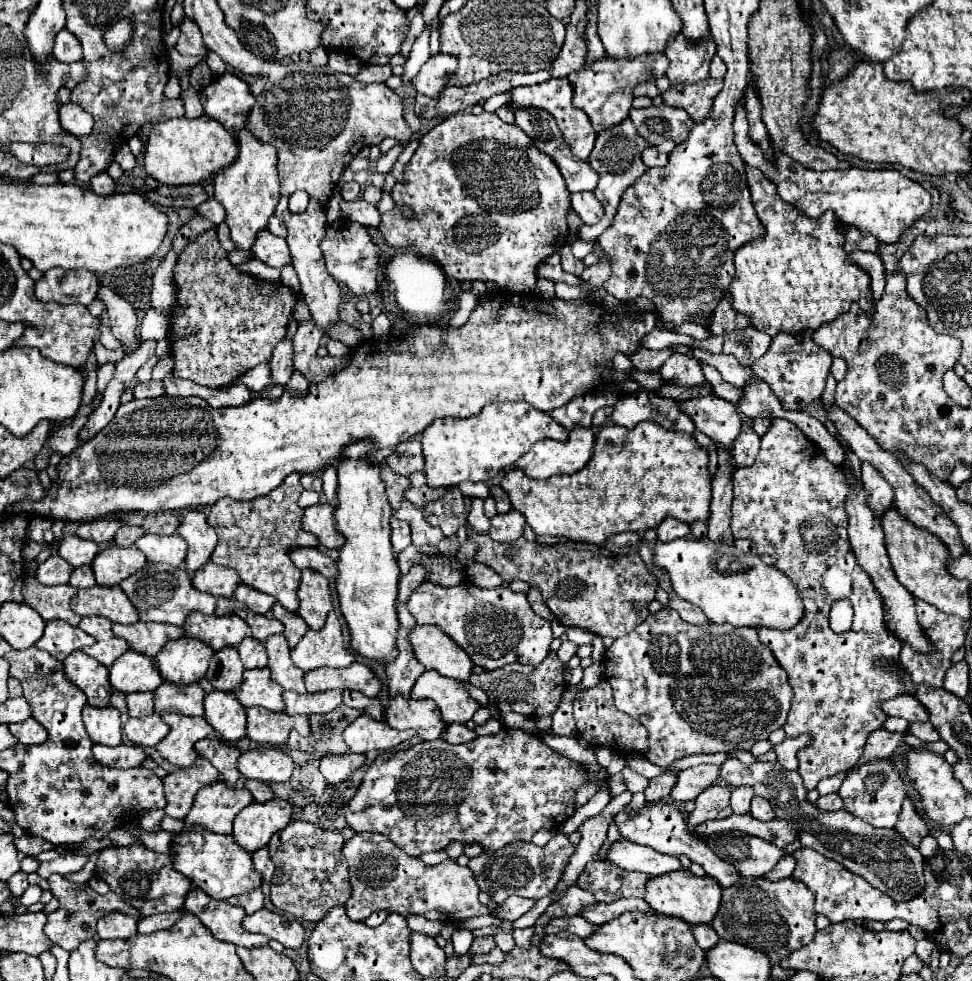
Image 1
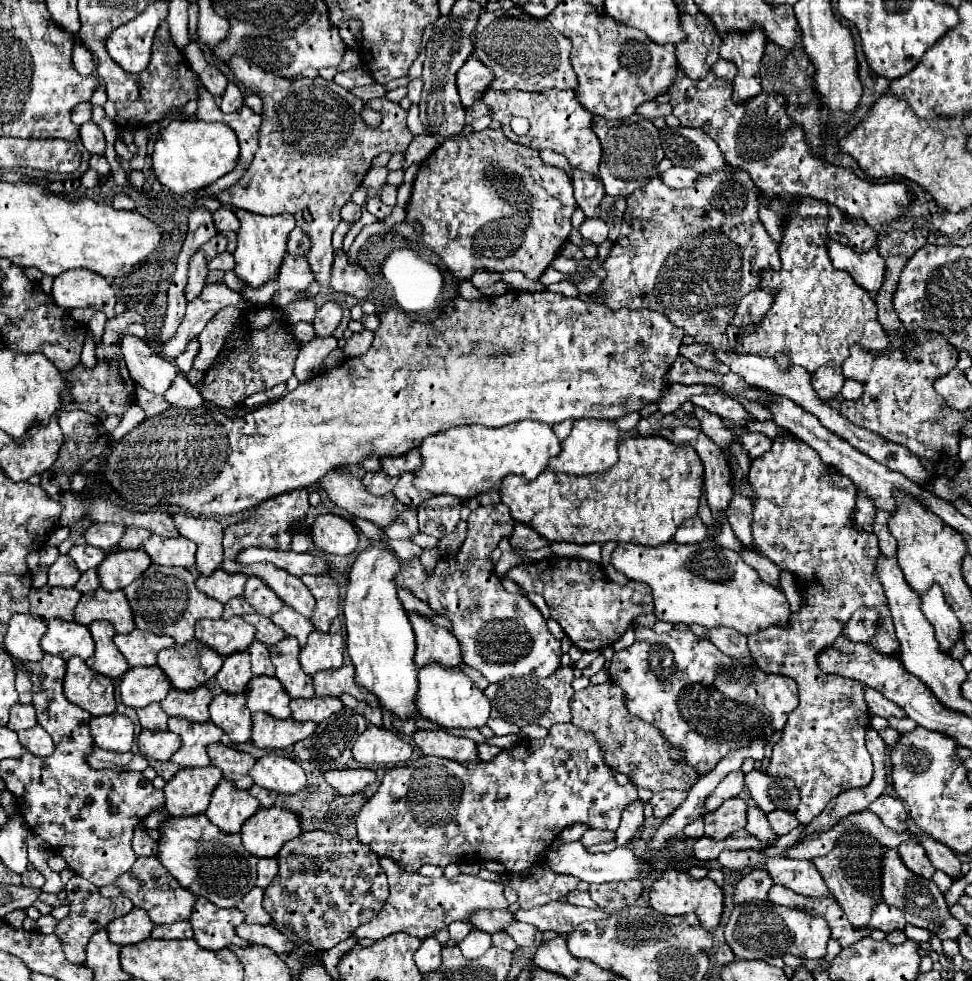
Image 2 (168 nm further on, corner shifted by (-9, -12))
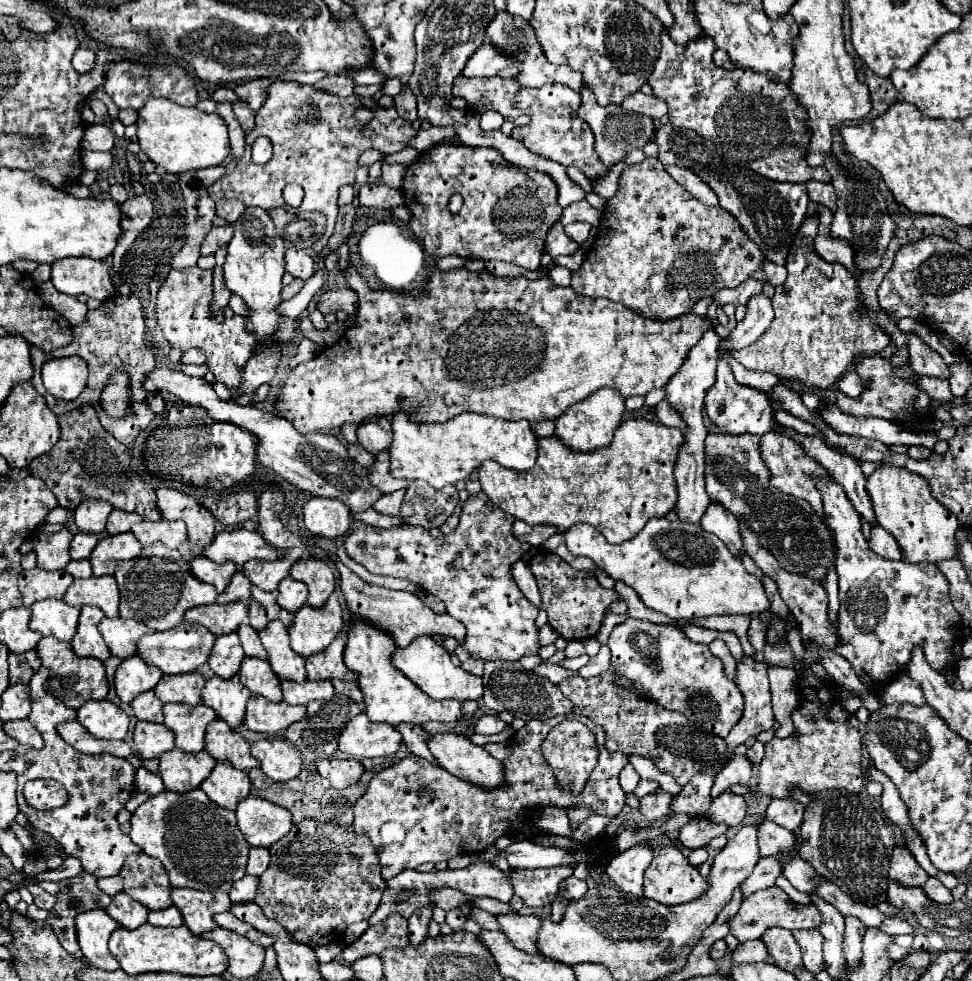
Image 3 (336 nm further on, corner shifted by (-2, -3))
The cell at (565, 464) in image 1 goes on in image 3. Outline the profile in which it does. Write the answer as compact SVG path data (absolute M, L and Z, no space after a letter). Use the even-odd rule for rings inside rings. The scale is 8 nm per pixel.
M600 388L594 394L590 394L588 398L584 398L584 402L578 402L576 406L570 406L556 420L556 436L560 436L560 440L576 452L600 450L600 448L604 448L612 442L614 430L618 428L618 424L622 422L622 414L626 412L624 402L626 402L626 398L618 390Z

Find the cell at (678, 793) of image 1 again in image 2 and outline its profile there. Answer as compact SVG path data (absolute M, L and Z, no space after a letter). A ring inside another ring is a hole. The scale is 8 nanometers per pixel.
M737 771L737 773L729 773L717 787L715 791L711 791L711 795L707 795L703 807L705 811L715 811L725 799L731 799L731 797L737 797L741 791L743 791L743 773Z

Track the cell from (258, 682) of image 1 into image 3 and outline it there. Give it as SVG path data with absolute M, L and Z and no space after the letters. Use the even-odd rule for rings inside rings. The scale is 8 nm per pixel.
M244 658L240 664L240 682L254 694L268 698L270 702L282 700L282 688L276 674L268 666L268 660L260 658Z

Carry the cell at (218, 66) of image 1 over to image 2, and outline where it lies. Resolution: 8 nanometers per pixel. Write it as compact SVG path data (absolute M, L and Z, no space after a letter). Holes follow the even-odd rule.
M229 81L229 83L227 83L227 89L225 89L225 93L223 93L221 111L223 111L223 113L231 113L231 111L237 111L241 105L243 105L241 89L239 89L233 81Z

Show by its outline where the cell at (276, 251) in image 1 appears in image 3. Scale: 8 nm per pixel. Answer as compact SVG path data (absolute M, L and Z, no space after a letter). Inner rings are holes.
M288 248L288 250L286 250L286 270L288 270L294 278L308 280L308 278L314 274L314 260L312 260L304 250Z

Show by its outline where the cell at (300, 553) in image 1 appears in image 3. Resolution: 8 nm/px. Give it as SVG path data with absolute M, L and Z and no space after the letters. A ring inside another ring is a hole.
M236 528L236 530L222 530L220 534L216 534L214 542L202 550L202 556L218 564L232 560L238 566L242 566L252 558L276 560L280 556L280 550L272 550L272 546L264 544L264 538L260 538L258 532Z

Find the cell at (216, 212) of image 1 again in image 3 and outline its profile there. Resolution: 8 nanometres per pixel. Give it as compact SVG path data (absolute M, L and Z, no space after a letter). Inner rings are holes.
M228 200L228 202L216 202L216 214L222 216L224 220L228 220L230 224L234 224L242 214L244 214L246 206L240 200Z

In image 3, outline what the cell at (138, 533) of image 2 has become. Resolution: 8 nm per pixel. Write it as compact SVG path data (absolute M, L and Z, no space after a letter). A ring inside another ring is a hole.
M112 510L112 514L108 516L106 522L106 530L108 534L120 534L120 532L128 532L132 524L140 522L142 516L138 514L130 514L130 512L122 512L122 510Z

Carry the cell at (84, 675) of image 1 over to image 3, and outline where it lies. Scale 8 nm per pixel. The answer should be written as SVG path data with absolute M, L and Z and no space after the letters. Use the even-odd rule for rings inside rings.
M44 636L38 642L36 652L42 660L42 666L46 666L50 670L48 680L46 680L48 692L52 692L56 698L60 698L66 706L78 710L88 698L106 698L108 680L106 680L106 668L104 668L102 660L80 658L74 654L70 642L60 642L58 638L48 638L48 636Z

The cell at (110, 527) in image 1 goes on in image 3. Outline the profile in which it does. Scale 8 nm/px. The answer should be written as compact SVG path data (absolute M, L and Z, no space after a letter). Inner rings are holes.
M86 498L80 502L80 506L74 510L74 522L82 532L100 534L106 528L108 512L112 512L112 504L108 500L96 500Z

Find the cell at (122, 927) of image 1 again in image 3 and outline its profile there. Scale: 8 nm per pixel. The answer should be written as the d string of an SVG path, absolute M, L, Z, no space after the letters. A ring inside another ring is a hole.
M120 892L112 898L110 906L106 908L106 912L116 920L120 922L124 928L138 928L140 924L146 922L148 918L148 908L140 902L136 902L134 898L130 898L126 892Z

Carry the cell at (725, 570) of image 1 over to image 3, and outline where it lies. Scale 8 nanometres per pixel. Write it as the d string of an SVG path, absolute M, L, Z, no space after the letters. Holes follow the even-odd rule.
M652 518L632 540L608 544L588 524L574 524L560 532L566 548L574 556L588 556L612 580L632 586L640 600L672 620L694 620L702 616L750 614L758 616L768 610L768 598L762 582L746 572L738 558L732 558L720 538L702 530L700 524L678 518Z

